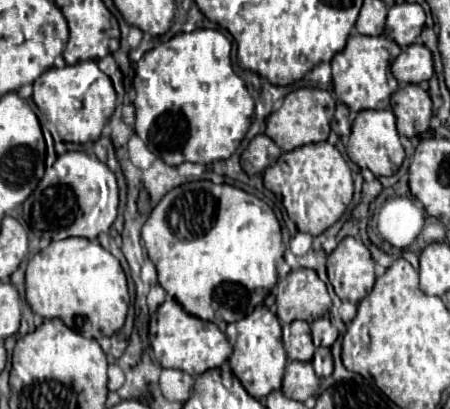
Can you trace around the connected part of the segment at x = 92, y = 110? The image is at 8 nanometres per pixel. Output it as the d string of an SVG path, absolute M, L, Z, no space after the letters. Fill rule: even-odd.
M83 61L67 67L52 67L41 77L45 83L51 83L59 101L59 121L57 131L67 143L85 143L97 141L103 125L109 121L116 108L116 92L111 79L101 73L96 61ZM81 67L81 69L79 69Z

